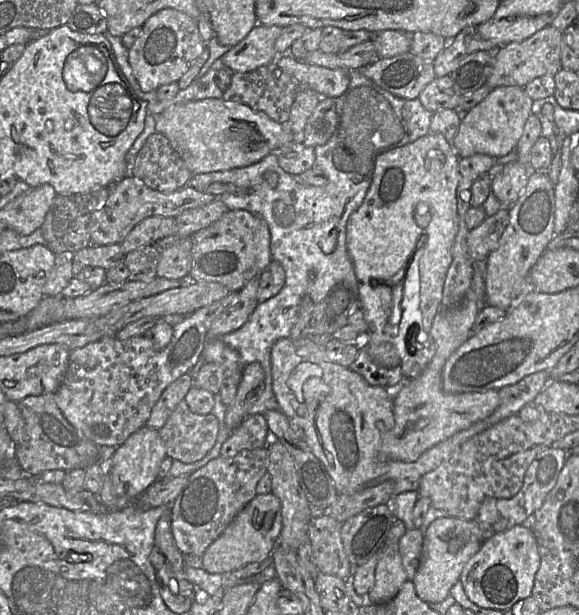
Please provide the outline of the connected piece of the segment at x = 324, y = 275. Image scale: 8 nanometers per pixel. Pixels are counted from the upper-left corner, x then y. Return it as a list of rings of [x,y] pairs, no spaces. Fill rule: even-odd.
[[[360,70],[350,71],[349,86],[341,96],[335,99],[335,103],[338,115],[337,129],[324,145],[315,147],[315,167],[320,168],[327,176],[328,183],[325,186],[306,186],[299,183],[294,177],[296,175],[290,175],[280,167],[276,153],[270,153],[259,162],[249,166],[194,174],[187,185],[204,192],[212,183],[232,183],[241,189],[246,189],[241,196],[223,193],[216,199],[221,200],[229,210],[246,210],[266,221],[271,235],[272,257],[282,265],[285,271],[285,284],[281,291],[270,299],[260,302],[242,327],[220,337],[226,345],[240,354],[245,365],[259,362],[264,369],[265,388],[249,408],[248,416],[279,409],[272,387],[271,348],[277,340],[290,336],[291,329],[297,322],[302,299],[308,295],[315,304],[321,303],[338,282],[347,283],[355,294],[358,294],[358,281],[347,249],[346,226],[351,214],[362,204],[372,183],[377,157],[382,153],[412,143],[431,132],[434,113],[427,110],[419,98],[407,100],[397,97],[380,88],[365,77]],[[266,171],[274,171],[278,174],[278,185],[275,188],[270,187],[264,180],[263,175]]]

